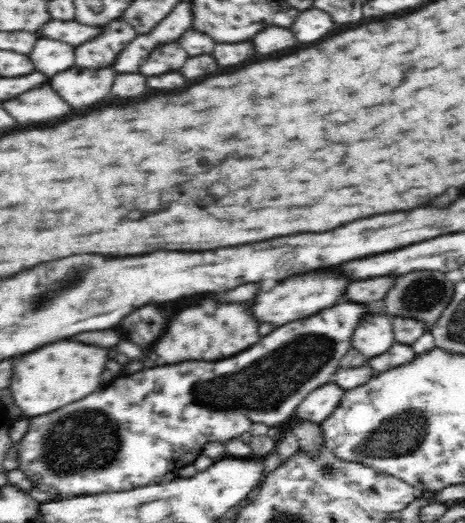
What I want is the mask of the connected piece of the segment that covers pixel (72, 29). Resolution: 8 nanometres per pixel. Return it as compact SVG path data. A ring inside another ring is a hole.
M48 21L38 33L46 39L56 39L64 41L70 45L80 45L86 43L88 39L96 37L102 31L102 27L84 27L76 21Z

